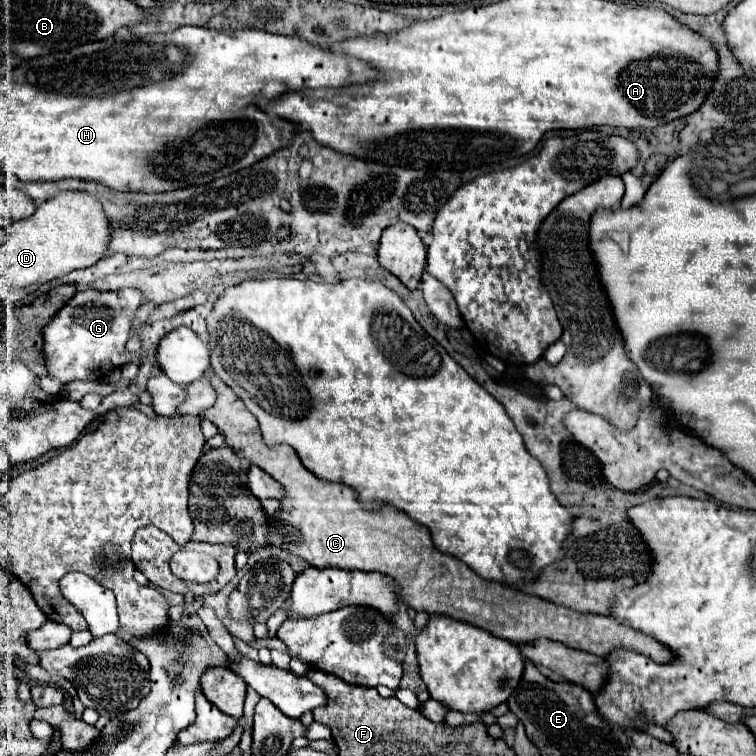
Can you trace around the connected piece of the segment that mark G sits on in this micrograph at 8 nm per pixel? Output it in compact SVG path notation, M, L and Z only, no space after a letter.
M92 288L80 290L68 300L68 304L42 328L44 340L44 364L50 378L58 378L62 384L74 380L102 380L112 368L120 368L140 356L126 352L130 338L132 318L142 304L138 290L96 292Z

